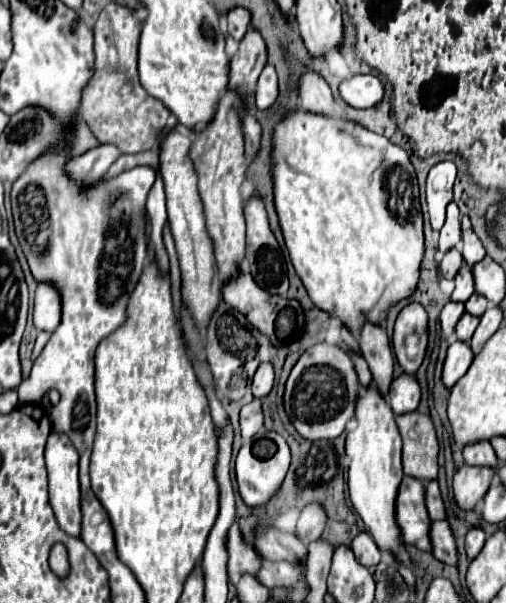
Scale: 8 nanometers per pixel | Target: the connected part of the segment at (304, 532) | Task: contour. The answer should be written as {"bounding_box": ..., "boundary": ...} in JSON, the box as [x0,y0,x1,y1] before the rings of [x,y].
{"bounding_box":[296,504,326,544],"boundary":[[[308,504],[300,514],[300,520],[296,526],[296,536],[302,542],[310,544],[310,542],[320,538],[324,524],[326,524],[326,514],[324,514],[322,506],[320,504]]]}

